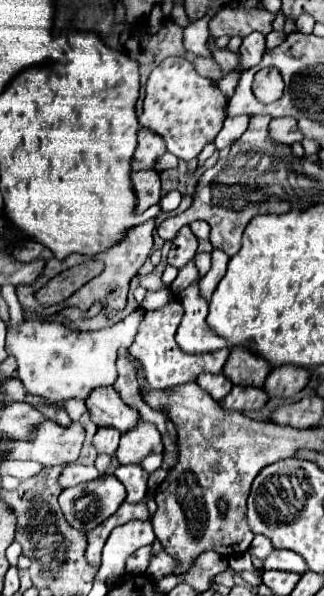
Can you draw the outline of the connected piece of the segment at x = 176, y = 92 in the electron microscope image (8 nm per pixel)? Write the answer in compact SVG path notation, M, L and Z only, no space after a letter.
M182 57L164 59L148 77L144 113L140 125L164 137L168 151L182 161L192 161L212 143L226 121L226 97L218 85L196 73L194 65Z

